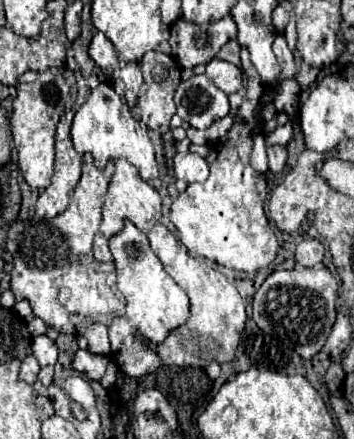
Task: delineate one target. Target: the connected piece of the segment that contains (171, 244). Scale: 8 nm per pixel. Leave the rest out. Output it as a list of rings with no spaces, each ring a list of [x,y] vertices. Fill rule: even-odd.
[[[156,224],[148,232],[148,240],[156,256],[160,258],[164,270],[186,290],[190,298],[190,318],[184,326],[178,326],[170,330],[166,340],[162,344],[150,344],[144,340],[140,332],[136,332],[136,338],[146,346],[154,348],[156,354],[162,358],[162,364],[176,364],[176,366],[208,366],[210,362],[230,362],[234,358],[236,346],[240,342],[240,334],[246,324],[246,312],[244,302],[232,282],[226,280],[222,272],[216,272],[210,268],[202,258],[192,258],[186,250],[186,246],[164,226]]]

